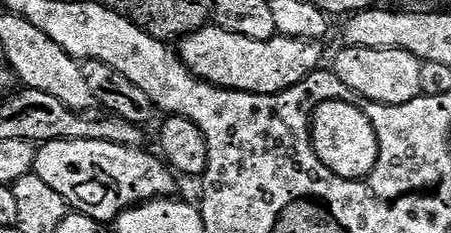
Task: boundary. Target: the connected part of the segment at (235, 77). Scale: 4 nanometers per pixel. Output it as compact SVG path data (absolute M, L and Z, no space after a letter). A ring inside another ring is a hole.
M207 25L180 40L179 54L189 72L217 87L256 95L278 95L299 85L299 81L322 66L321 46L312 39L288 39L286 35L255 41L239 33L227 33L222 27Z

